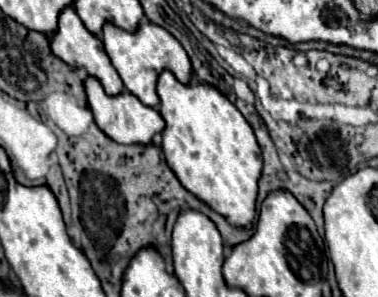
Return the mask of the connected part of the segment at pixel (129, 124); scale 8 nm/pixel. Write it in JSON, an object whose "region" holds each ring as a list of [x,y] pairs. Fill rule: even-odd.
{"region":[[[87,77],[85,81],[85,89],[87,89],[87,99],[89,99],[89,107],[93,111],[93,117],[95,117],[95,123],[97,127],[107,135],[111,137],[113,141],[117,143],[123,143],[123,145],[149,145],[151,139],[161,133],[165,129],[165,121],[163,117],[153,109],[153,107],[147,107],[143,105],[135,95],[131,95],[129,91],[123,91],[121,95],[117,97],[109,97],[101,83],[95,79],[95,77]]]}

